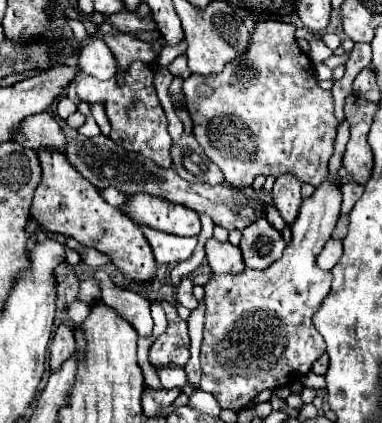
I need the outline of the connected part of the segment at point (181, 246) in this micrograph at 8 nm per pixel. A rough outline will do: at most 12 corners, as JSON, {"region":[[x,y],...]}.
{"region":[[139,227],[157,263],[191,257],[197,237],[175,237]]}

